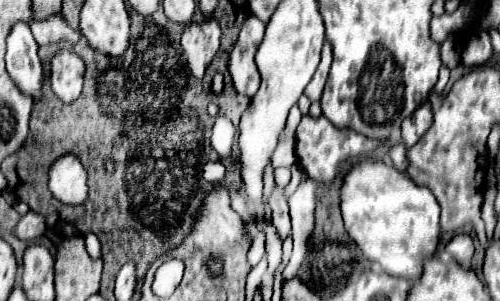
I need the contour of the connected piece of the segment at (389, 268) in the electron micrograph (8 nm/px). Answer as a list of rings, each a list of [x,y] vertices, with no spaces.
[[[361,161],[351,165],[341,187],[341,215],[345,231],[369,261],[385,267],[385,273],[419,279],[423,259],[431,257],[439,237],[439,203],[427,187],[419,187],[407,173],[383,161]]]

